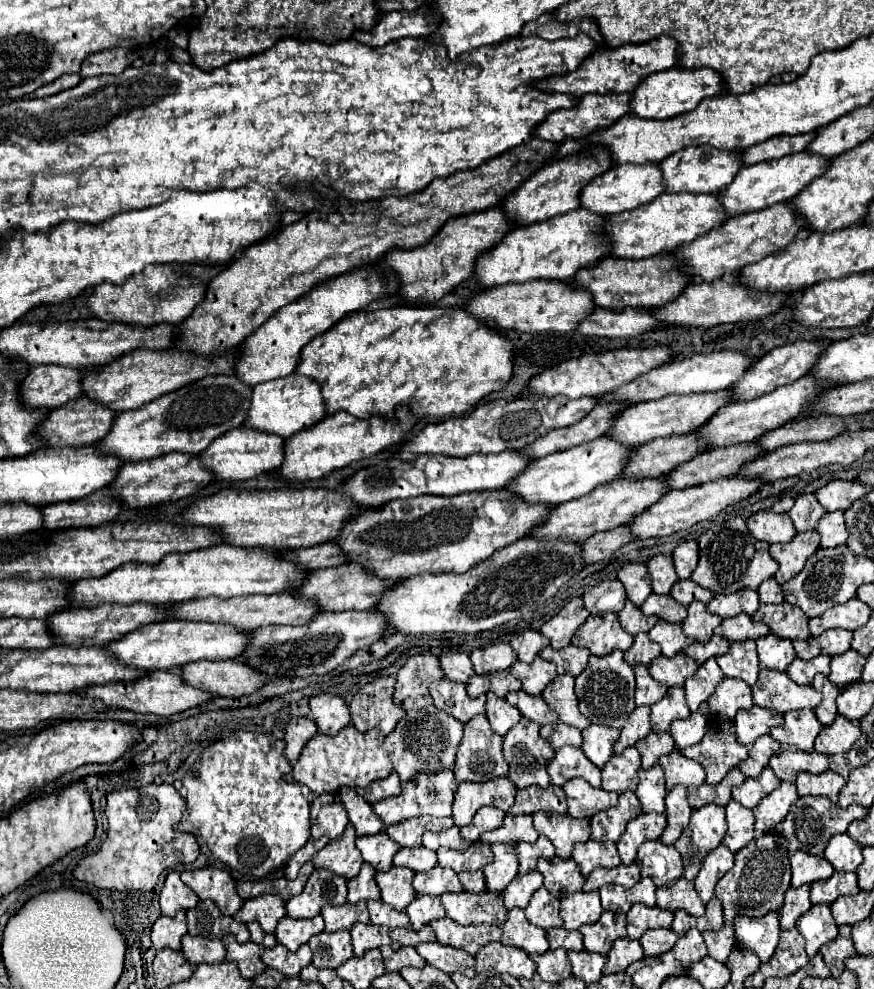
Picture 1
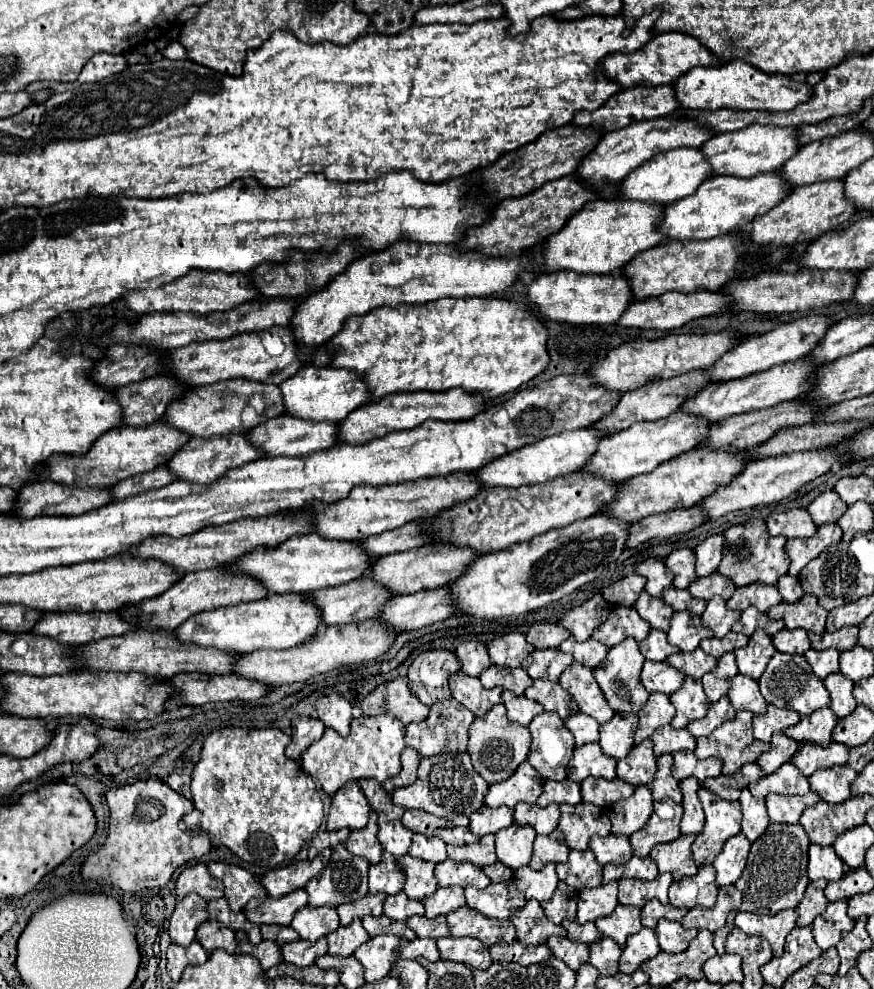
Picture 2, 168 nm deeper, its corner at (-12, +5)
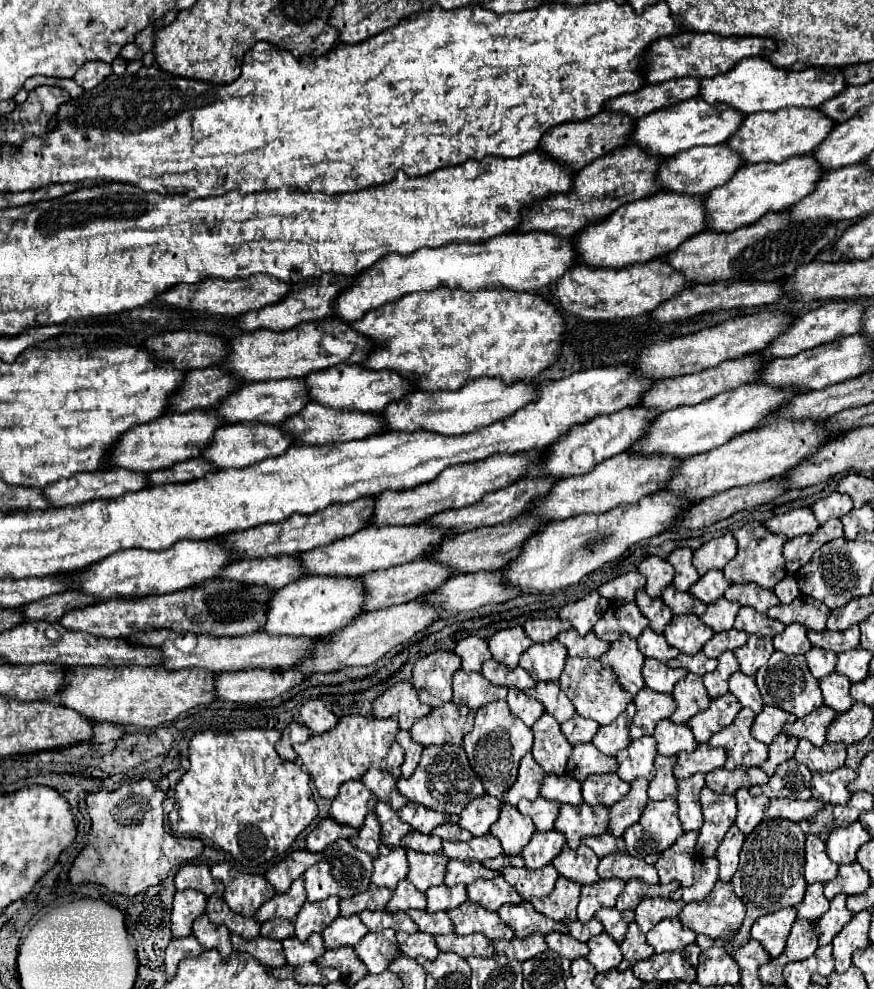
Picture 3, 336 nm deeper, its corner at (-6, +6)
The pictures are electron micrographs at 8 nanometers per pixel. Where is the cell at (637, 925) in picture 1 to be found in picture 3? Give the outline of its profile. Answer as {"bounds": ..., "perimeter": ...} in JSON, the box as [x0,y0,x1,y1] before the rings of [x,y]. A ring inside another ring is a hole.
{"bounds":[635,898,685,934],"perimeter":[[[645,898],[635,908],[635,922],[639,924],[641,932],[647,934],[653,926],[657,926],[665,918],[675,918],[679,910],[683,910],[685,902],[673,902],[669,898]]]}

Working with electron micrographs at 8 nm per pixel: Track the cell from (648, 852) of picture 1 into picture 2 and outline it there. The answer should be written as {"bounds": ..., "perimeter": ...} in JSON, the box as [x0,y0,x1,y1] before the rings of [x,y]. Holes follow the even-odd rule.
{"bounds":[651,835,697,879],"perimeter":[[[681,835],[671,843],[663,843],[653,847],[651,859],[659,867],[659,873],[669,871],[673,879],[681,879],[683,875],[695,875],[697,865],[691,855],[691,843],[695,841],[695,835]]]}

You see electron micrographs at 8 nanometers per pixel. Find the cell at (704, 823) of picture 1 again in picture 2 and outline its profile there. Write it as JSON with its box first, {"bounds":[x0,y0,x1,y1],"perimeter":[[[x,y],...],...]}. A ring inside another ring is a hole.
{"bounds":[693,791,741,867],"perimeter":[[[699,791],[699,801],[705,811],[705,827],[693,841],[693,859],[699,867],[713,863],[723,843],[741,831],[739,801],[725,801],[711,791]]]}

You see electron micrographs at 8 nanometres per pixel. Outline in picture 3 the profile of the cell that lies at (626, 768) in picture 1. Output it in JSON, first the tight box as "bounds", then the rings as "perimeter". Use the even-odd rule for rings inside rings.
{"bounds":[617,736,657,782],"perimeter":[[[643,736],[639,740],[633,740],[625,750],[617,754],[619,762],[619,778],[633,782],[635,778],[655,778],[655,766],[653,760],[657,756],[657,742],[653,736]]]}

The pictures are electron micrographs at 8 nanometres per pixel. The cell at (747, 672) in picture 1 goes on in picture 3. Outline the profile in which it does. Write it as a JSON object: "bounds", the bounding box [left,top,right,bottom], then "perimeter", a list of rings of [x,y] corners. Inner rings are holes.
{"bounds":[735,636,775,676],"perimeter":[[[749,636],[747,644],[735,650],[735,658],[741,664],[741,672],[753,676],[761,666],[767,664],[773,652],[775,648],[769,636]]]}

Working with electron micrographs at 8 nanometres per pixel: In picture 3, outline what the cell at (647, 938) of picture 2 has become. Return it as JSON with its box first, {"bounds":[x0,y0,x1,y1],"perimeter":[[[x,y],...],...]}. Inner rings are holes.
{"bounds":[619,922,655,970],"perimeter":[[[633,922],[621,942],[621,950],[623,950],[623,960],[619,964],[619,970],[627,970],[631,968],[635,962],[639,960],[647,960],[651,958],[655,952],[653,948],[647,944],[645,934],[639,930],[639,926]]]}

